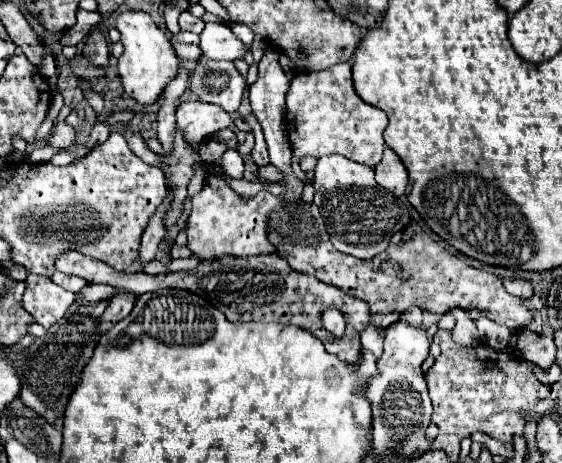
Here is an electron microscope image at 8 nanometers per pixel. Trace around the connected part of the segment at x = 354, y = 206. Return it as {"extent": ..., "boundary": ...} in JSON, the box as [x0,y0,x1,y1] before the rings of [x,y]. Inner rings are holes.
{"extent":[313,154,411,258],"boundary":[[[341,154],[321,156],[317,160],[313,188],[315,204],[321,210],[333,246],[357,258],[373,258],[381,254],[391,236],[403,230],[411,220],[407,206],[401,206],[399,198],[395,198],[389,190],[377,186],[375,172],[369,166],[357,164]]]}

